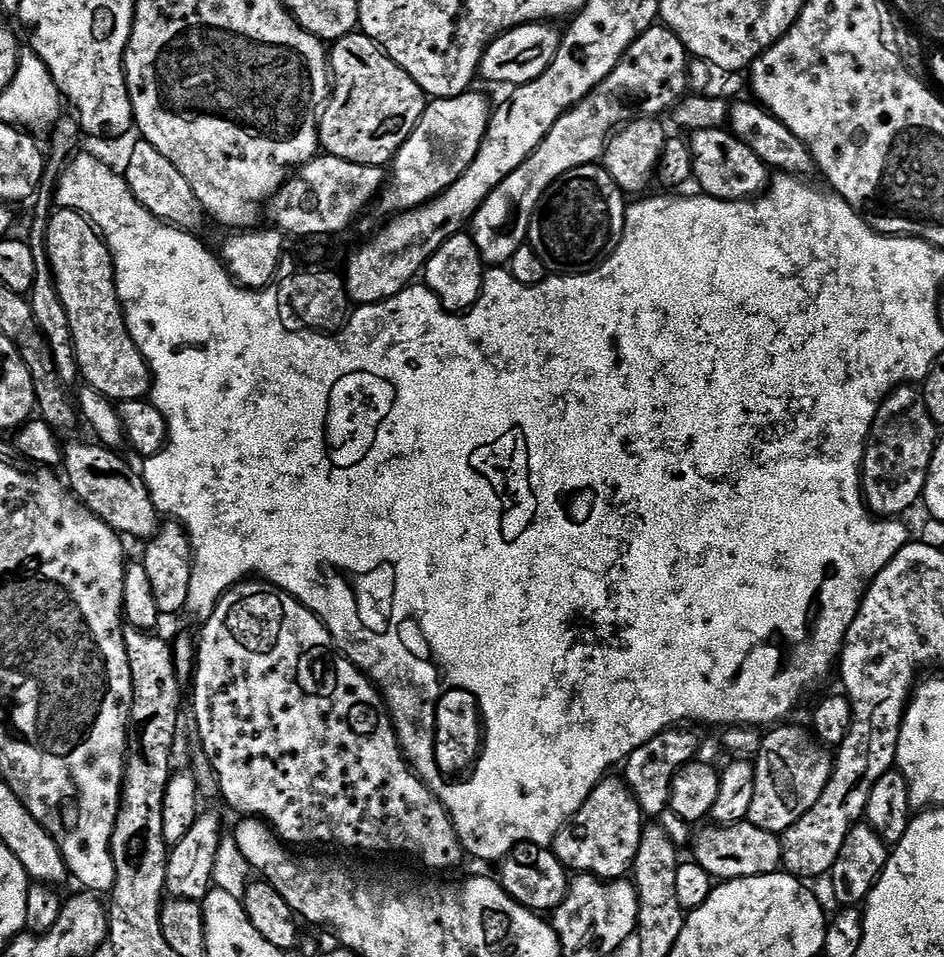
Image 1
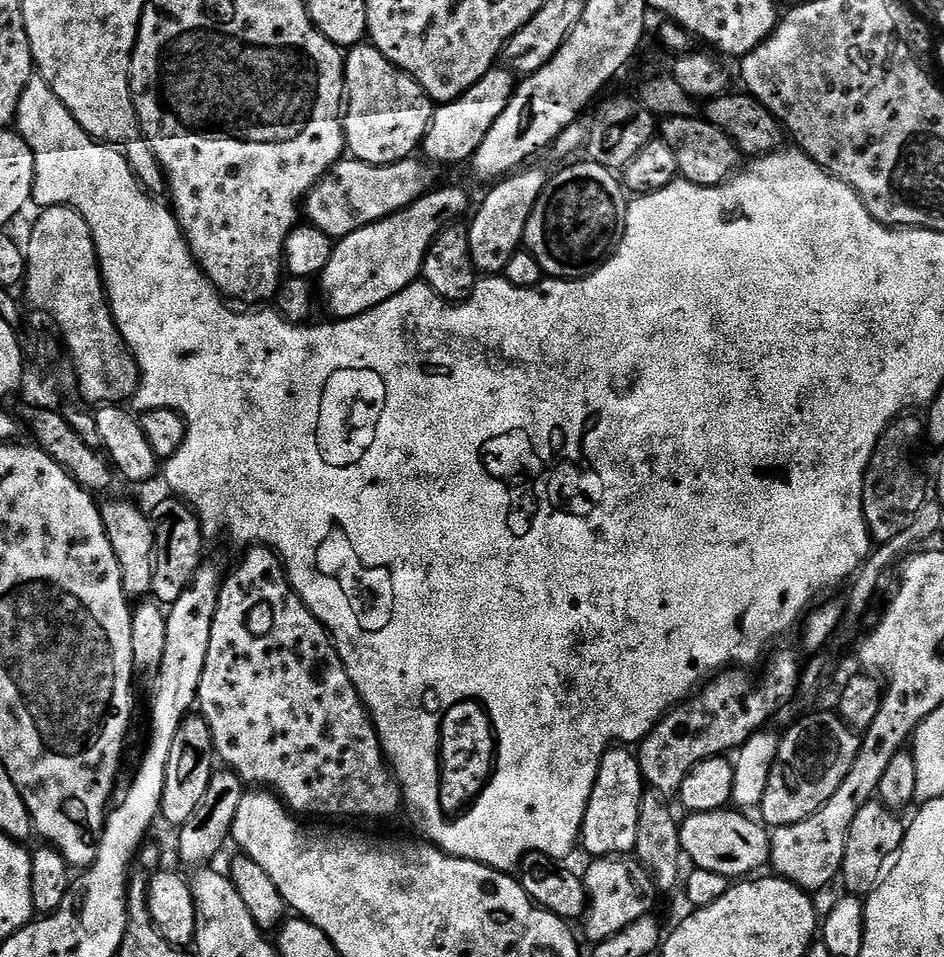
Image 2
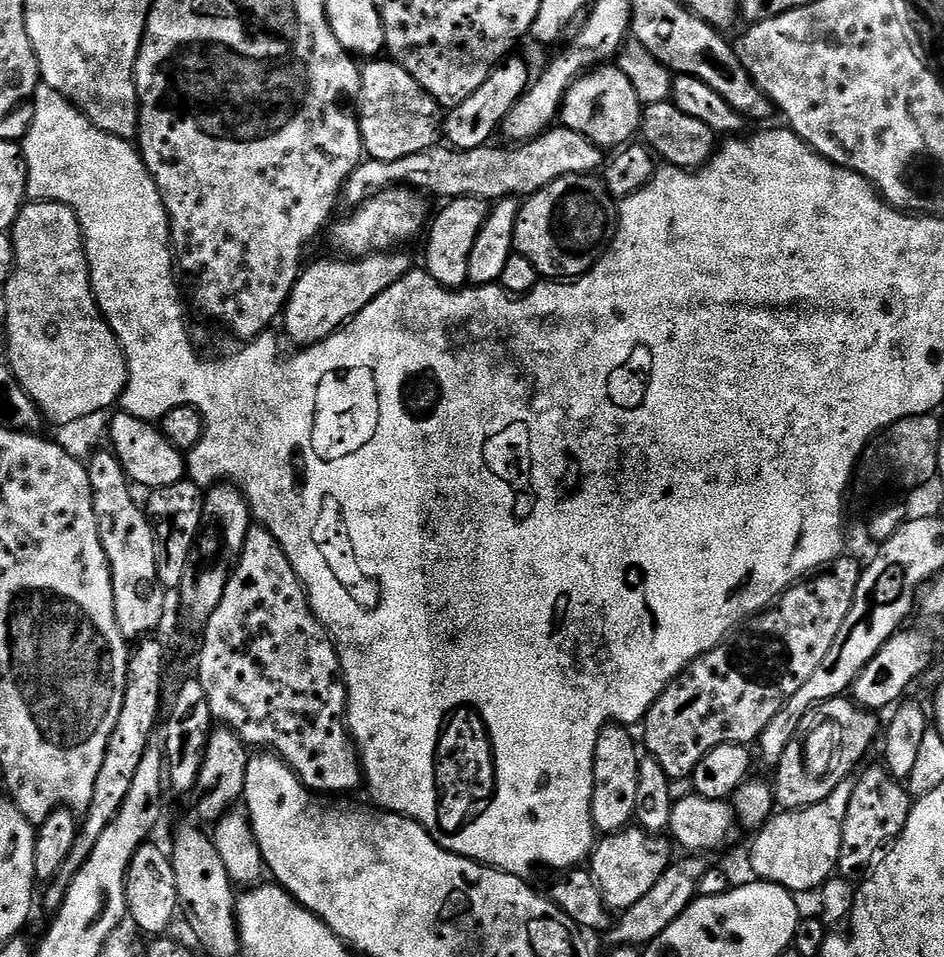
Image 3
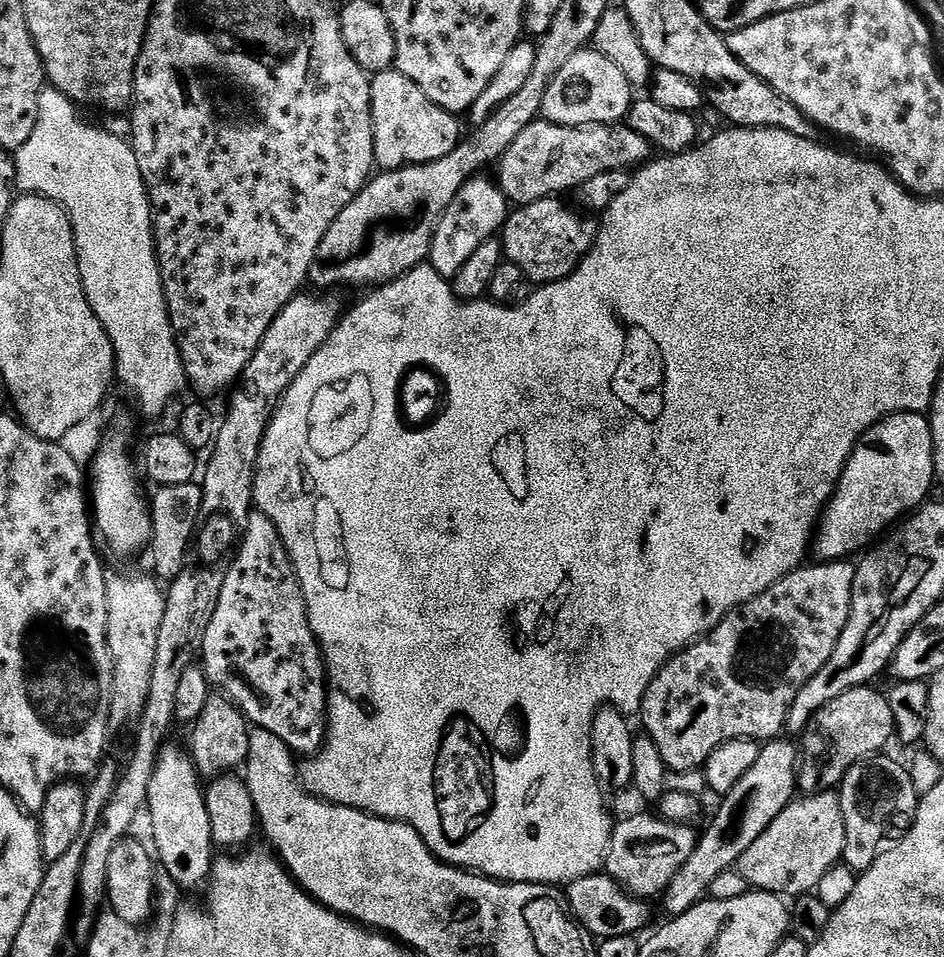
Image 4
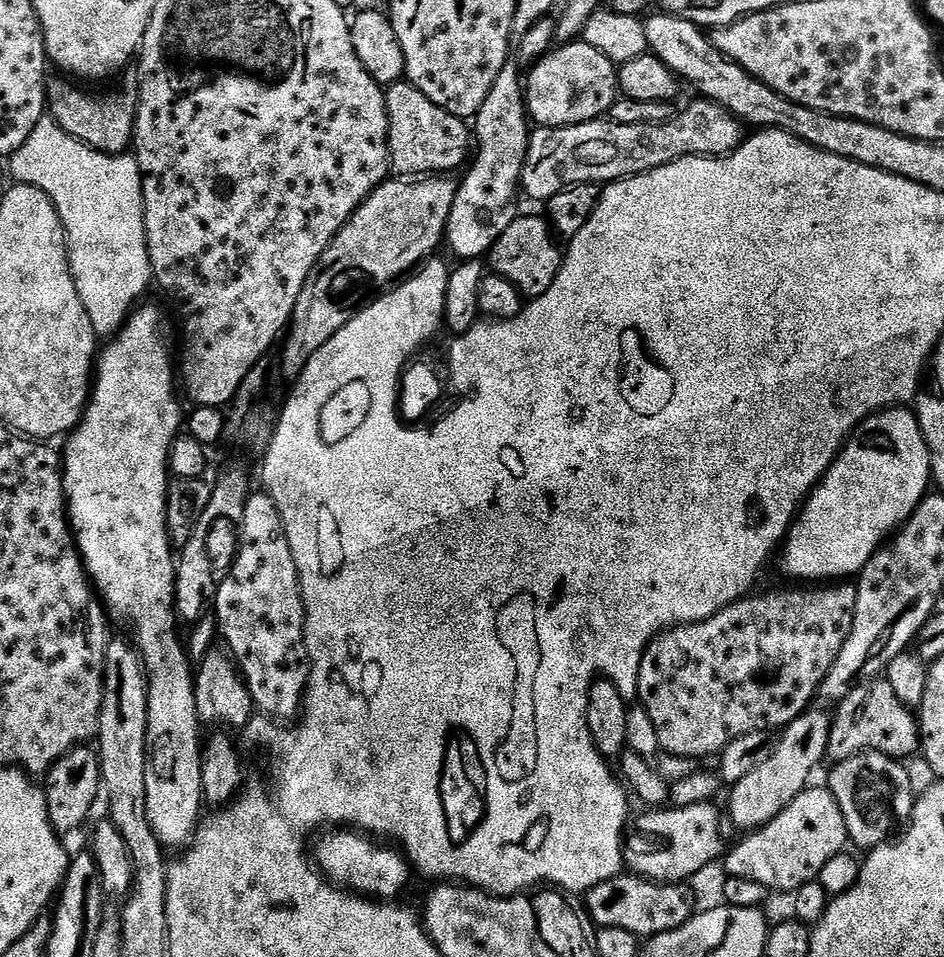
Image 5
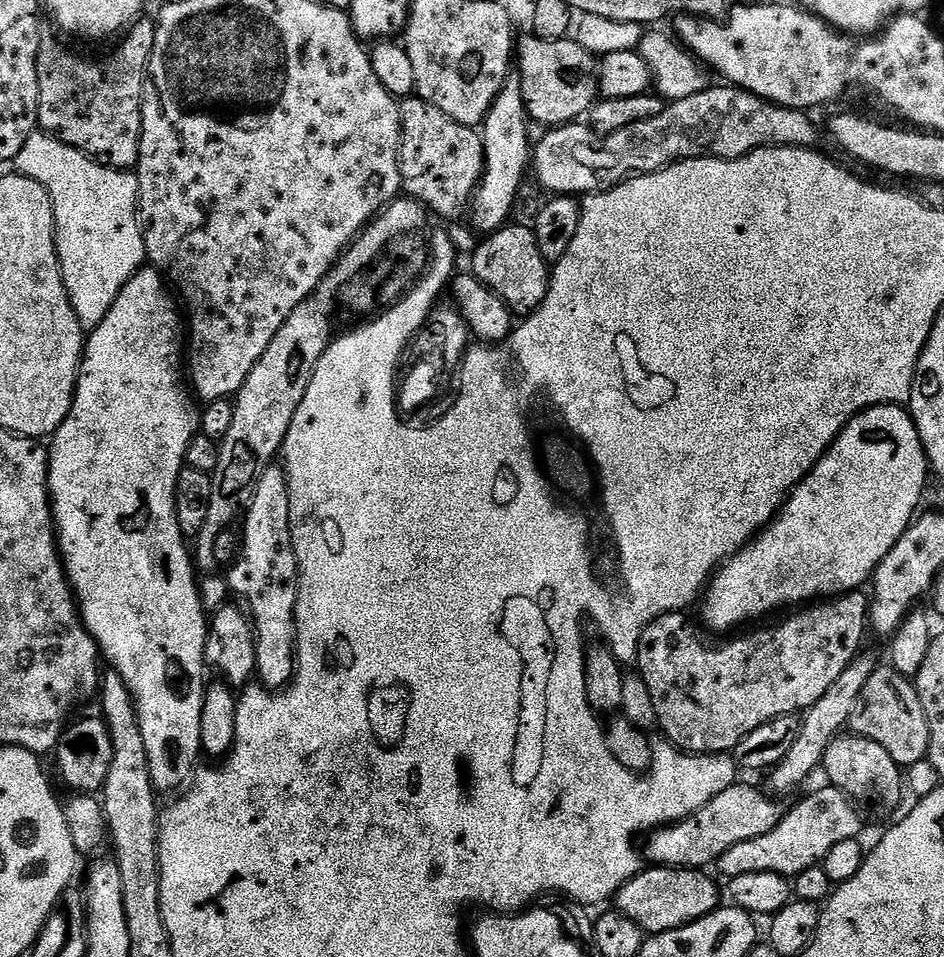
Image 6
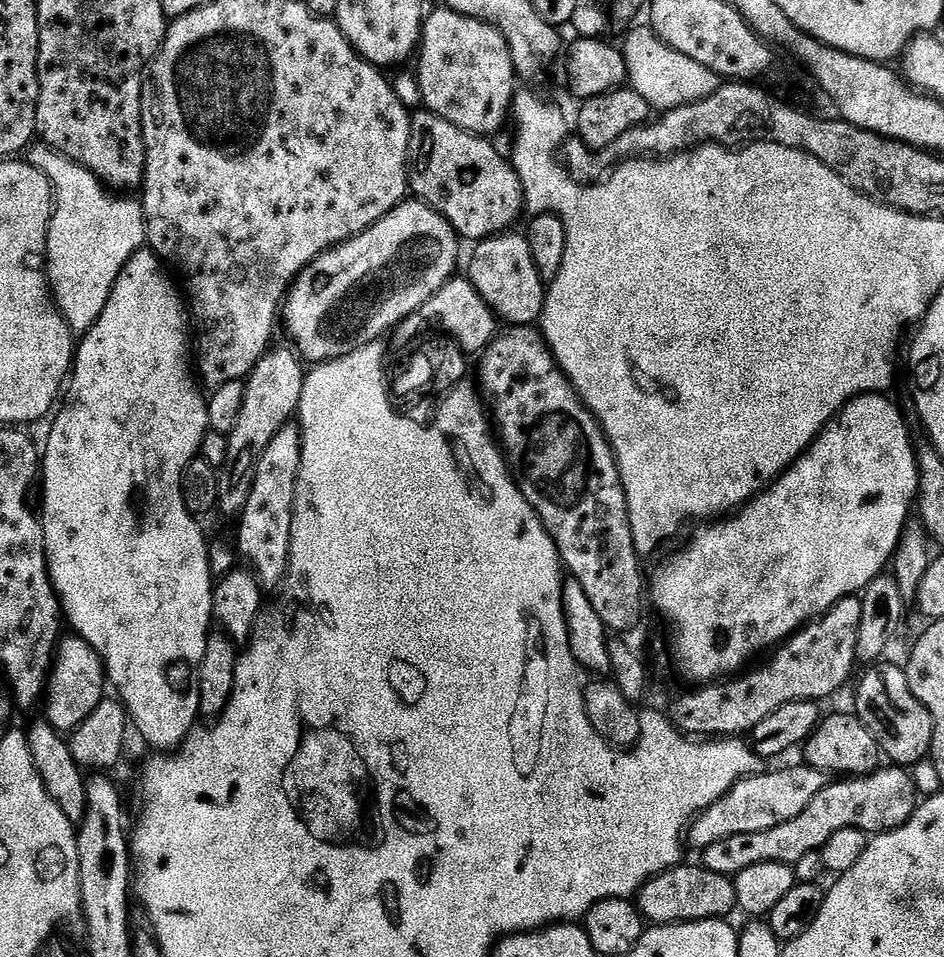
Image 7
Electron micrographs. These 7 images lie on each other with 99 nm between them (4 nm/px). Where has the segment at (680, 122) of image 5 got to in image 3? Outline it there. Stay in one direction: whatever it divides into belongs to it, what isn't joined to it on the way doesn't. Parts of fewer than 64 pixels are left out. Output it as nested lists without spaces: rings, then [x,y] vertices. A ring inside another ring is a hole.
[[[553,126],[533,140],[508,146],[512,148],[492,147],[457,150],[451,146],[437,146],[410,154],[410,158],[398,158],[394,162],[365,159],[344,184],[343,203],[348,203],[348,206],[361,204],[374,198],[374,194],[393,186],[411,188],[429,197],[472,196],[485,202],[527,198],[550,186],[550,182],[558,178],[595,173],[606,160],[605,153],[591,140],[563,126]]]

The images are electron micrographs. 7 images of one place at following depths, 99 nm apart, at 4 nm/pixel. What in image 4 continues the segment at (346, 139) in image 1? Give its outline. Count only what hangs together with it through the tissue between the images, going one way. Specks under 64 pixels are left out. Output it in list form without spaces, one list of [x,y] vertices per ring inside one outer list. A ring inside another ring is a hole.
[[[395,70],[378,72],[371,77],[372,125],[374,126],[374,154],[376,168],[393,172],[408,168],[411,164],[429,164],[438,158],[446,158],[460,145],[462,131],[453,113],[442,110],[406,74]]]

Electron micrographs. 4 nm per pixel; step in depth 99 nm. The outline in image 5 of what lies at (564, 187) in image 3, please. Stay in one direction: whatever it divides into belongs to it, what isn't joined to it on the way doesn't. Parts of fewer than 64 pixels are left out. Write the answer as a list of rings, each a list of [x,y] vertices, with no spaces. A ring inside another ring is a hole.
[[[523,214],[517,215],[516,220],[510,222],[510,226],[506,226],[502,238],[494,242],[491,252],[486,257],[491,271],[510,281],[524,298],[541,296],[546,294],[546,290],[550,290],[550,286],[554,286],[554,278],[558,278],[561,259],[561,245],[552,229],[548,227],[547,219],[543,215]]]

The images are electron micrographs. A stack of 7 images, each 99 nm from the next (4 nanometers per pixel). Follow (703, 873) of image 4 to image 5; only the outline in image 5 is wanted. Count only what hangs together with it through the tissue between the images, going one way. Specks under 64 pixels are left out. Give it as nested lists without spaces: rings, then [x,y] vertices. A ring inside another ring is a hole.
[[[815,708],[785,726],[772,745],[770,758],[766,758],[762,766],[754,766],[746,778],[731,785],[726,816],[732,819],[734,827],[755,830],[769,824],[774,817],[782,814],[782,810],[786,810],[786,806],[790,806],[790,802],[794,802],[794,798],[798,798],[798,794],[809,787],[811,780],[808,779],[815,774],[820,763],[825,763],[832,729],[832,716]]]

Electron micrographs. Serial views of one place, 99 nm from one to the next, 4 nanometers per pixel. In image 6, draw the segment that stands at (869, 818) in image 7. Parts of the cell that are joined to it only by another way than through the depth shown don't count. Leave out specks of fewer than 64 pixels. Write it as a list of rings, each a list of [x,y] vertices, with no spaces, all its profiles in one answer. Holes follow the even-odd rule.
[[[823,787],[810,793],[805,800],[798,801],[793,808],[789,807],[778,826],[770,830],[770,834],[762,834],[762,838],[750,838],[750,842],[738,842],[738,846],[730,846],[730,850],[726,850],[718,862],[718,869],[724,878],[759,872],[773,872],[794,878],[802,874],[802,870],[817,867],[826,854],[838,846],[838,842],[857,839],[861,835],[860,816],[852,809],[853,801],[836,788]]]

